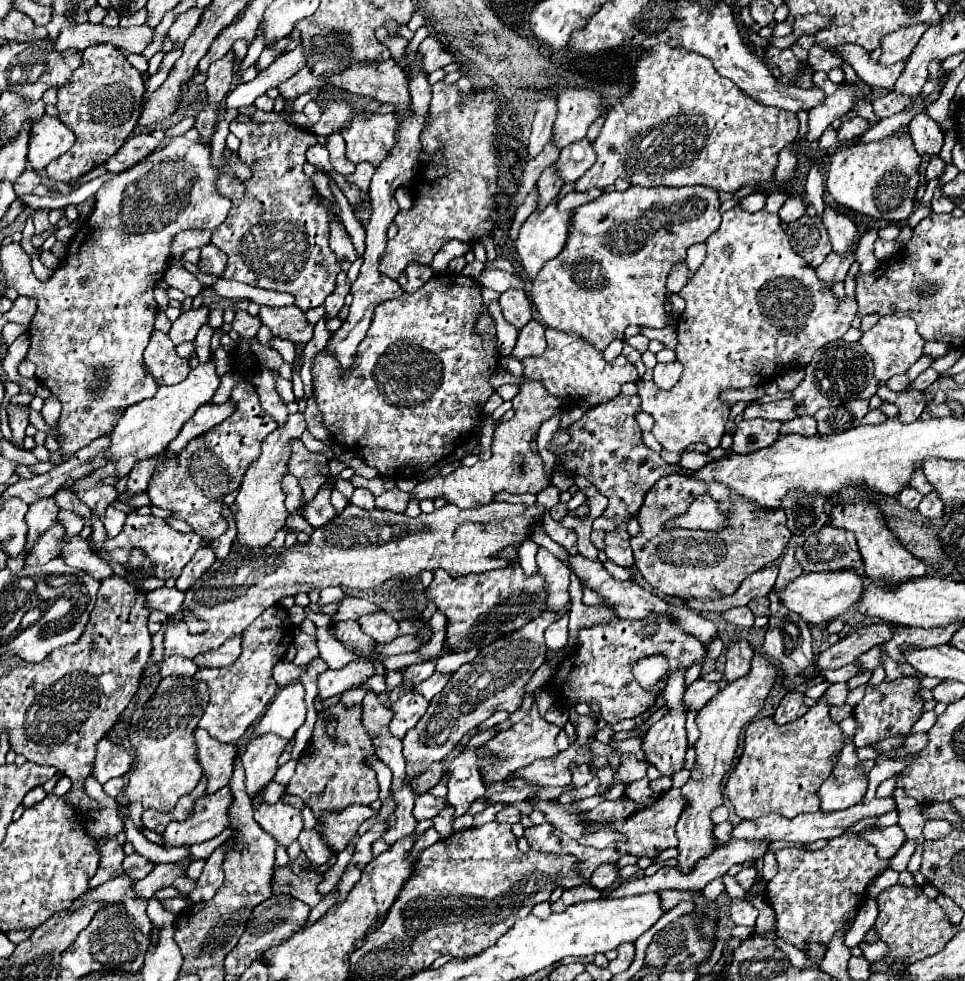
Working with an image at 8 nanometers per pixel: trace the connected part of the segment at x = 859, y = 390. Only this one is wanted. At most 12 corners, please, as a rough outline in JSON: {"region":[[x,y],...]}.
{"region":[[861,344],[821,346],[793,392],[801,416],[875,396]]}

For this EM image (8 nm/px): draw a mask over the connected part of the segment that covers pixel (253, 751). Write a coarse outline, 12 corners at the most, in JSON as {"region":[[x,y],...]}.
{"region":[[277,734],[253,736],[241,762],[247,794],[273,780],[289,742]]}

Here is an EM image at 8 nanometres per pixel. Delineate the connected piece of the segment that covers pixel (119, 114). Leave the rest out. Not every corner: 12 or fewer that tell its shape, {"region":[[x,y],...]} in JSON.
{"region":[[107,44],[59,90],[75,146],[47,166],[75,180],[137,126],[143,78]]}

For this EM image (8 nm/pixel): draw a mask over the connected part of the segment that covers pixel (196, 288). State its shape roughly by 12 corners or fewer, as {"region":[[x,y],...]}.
{"region":[[179,262],[165,272],[165,282],[189,298],[207,286]]}

